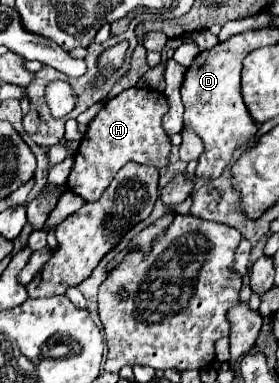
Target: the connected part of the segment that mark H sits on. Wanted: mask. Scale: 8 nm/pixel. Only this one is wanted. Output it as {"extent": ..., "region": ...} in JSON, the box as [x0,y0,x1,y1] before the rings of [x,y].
{"extent":[68,87,170,201],"region":[[[132,87],[108,99],[100,113],[90,121],[84,139],[74,155],[74,167],[68,175],[68,189],[80,195],[84,201],[98,201],[106,191],[114,175],[128,161],[136,161],[142,165],[152,165],[162,169],[168,165],[170,155],[170,139],[162,129],[162,117],[168,111],[168,103],[164,93],[148,89],[148,87]]]}

